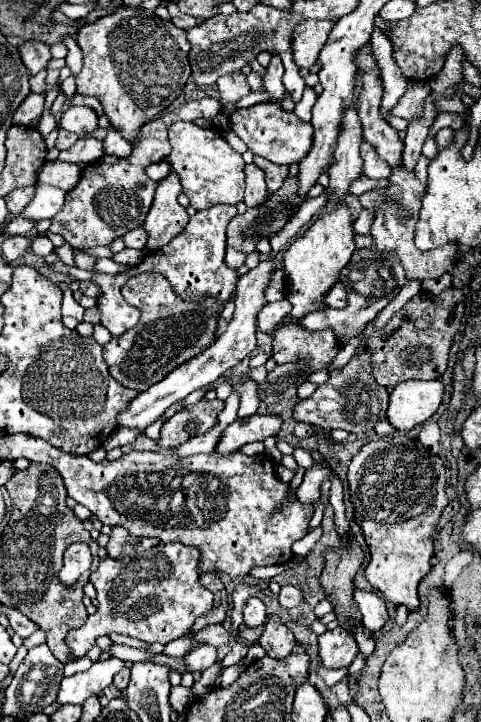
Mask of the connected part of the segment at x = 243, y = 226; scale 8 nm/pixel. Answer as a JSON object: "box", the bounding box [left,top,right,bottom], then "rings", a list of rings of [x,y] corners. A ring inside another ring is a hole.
{"box":[226,178,298,268],"rings":[[[286,178],[284,180],[284,186],[270,194],[268,202],[264,206],[258,206],[258,208],[248,208],[246,214],[242,216],[234,216],[228,224],[228,230],[226,230],[226,236],[228,236],[228,248],[226,248],[226,264],[230,268],[240,268],[246,260],[248,254],[252,254],[256,250],[256,242],[260,240],[260,236],[270,236],[270,234],[278,234],[286,222],[288,222],[288,216],[286,216],[286,206],[282,204],[282,200],[290,198],[290,200],[296,200],[296,190],[298,190],[298,182],[296,178]]]}

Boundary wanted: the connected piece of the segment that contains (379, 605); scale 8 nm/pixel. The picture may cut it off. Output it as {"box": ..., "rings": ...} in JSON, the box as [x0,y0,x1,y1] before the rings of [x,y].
{"box":[352,590,388,632],"rings":[[[354,590],[352,598],[356,600],[356,606],[362,614],[364,628],[368,632],[378,632],[388,620],[388,610],[386,610],[384,600],[378,594],[366,592],[366,590]]]}

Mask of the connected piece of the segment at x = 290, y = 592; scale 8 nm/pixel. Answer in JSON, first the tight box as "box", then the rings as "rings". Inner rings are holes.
{"box":[278,586,302,608],"rings":[[[282,586],[280,594],[278,594],[278,602],[282,604],[282,608],[292,608],[298,606],[302,600],[302,590],[300,588],[292,588],[292,586]]]}

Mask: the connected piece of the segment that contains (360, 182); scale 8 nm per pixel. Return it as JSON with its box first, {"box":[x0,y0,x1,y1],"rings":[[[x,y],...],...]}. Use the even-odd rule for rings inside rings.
{"box":[350,175,390,196],"rings":[[[362,175],[358,178],[358,180],[352,182],[350,192],[356,196],[360,196],[369,190],[376,188],[387,188],[389,185],[390,181],[387,178],[371,180],[367,176]]]}

